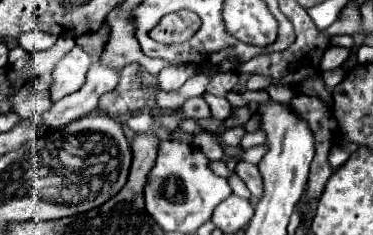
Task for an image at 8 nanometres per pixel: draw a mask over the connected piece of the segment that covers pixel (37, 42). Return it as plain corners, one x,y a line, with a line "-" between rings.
37,31
21,33
21,35
19,35
19,39
17,39
17,43
19,43
25,51
29,51
29,53
49,49
49,47
53,47
53,45
55,45
55,41
57,41
57,37
47,35
47,33
37,33

